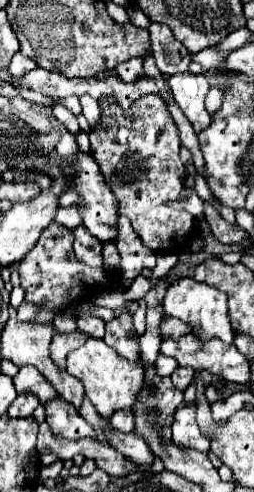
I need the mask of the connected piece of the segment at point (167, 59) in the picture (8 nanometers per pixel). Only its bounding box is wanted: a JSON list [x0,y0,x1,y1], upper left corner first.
[148,22,190,76]

